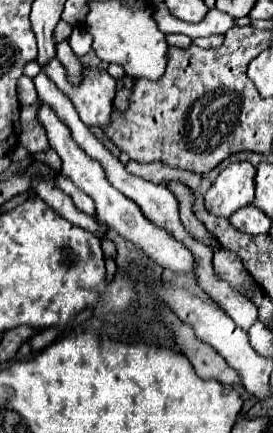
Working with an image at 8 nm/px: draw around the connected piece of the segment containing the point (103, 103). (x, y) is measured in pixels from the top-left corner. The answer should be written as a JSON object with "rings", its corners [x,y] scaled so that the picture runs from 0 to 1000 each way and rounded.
{"rings":[[[209,134],[172,148],[165,166],[172,176],[187,176],[187,185],[201,185],[209,203],[267,231],[267,245],[319,291],[377,296],[407,282],[429,185],[392,162],[311,152],[289,203],[275,203],[275,194],[245,185],[245,166],[231,166],[231,148]]]}

